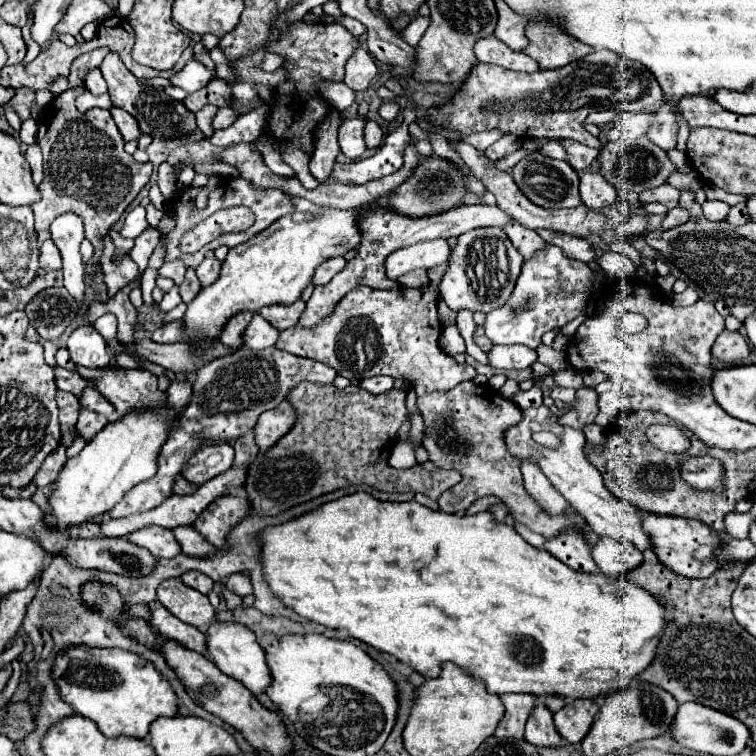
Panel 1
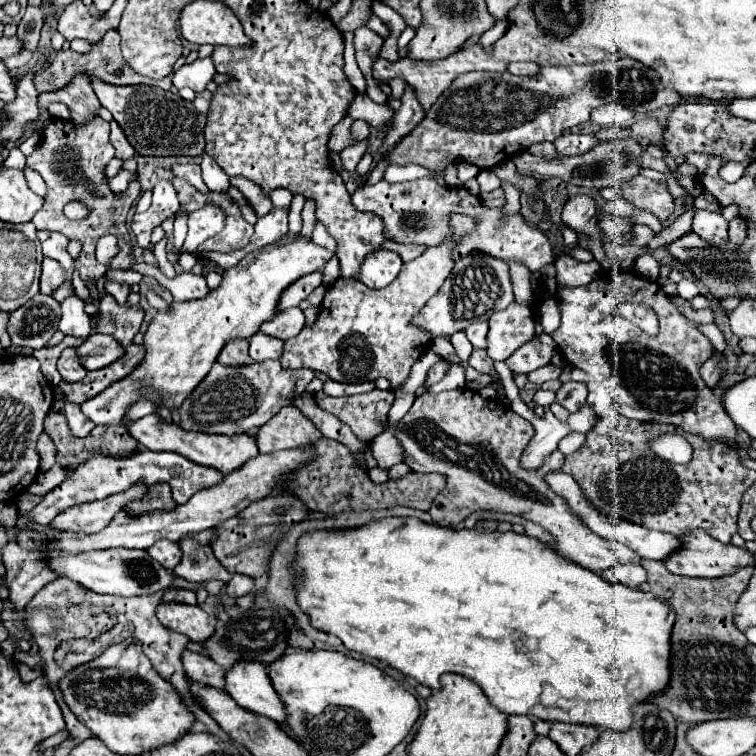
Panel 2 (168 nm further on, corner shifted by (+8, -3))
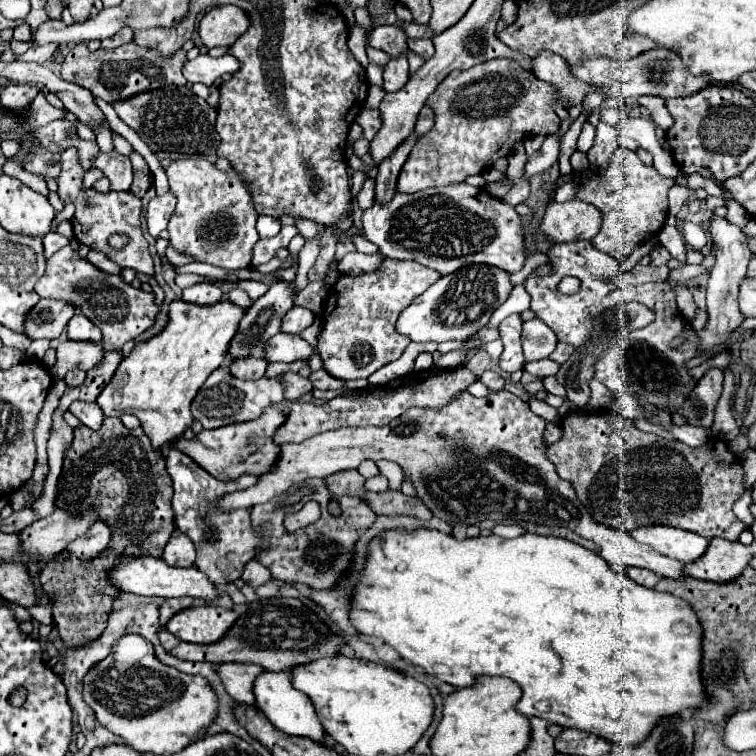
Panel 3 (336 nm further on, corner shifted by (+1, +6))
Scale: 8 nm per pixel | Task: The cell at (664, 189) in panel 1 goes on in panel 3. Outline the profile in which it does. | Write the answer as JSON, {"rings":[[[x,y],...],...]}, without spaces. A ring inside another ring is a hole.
{"rings":[[[618,148],[612,156],[610,168],[598,174],[598,180],[582,184],[576,194],[578,200],[590,202],[602,212],[602,228],[592,244],[622,262],[642,240],[642,232],[660,232],[664,226],[670,186],[674,186],[674,178],[658,174],[652,166],[644,166],[634,150]]]}

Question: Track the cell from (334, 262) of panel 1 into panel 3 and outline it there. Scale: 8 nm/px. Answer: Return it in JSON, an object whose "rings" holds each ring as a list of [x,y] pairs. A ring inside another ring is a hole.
{"rings":[[[278,280],[276,284],[272,284],[270,290],[268,290],[262,298],[258,298],[258,300],[252,304],[252,308],[248,310],[248,314],[242,318],[240,330],[236,332],[236,336],[232,338],[230,348],[228,348],[230,356],[232,356],[232,358],[246,358],[246,356],[258,358],[258,356],[264,356],[264,342],[266,342],[268,338],[272,338],[274,334],[280,332],[280,322],[282,322],[284,314],[294,306],[296,294],[298,294],[298,288],[296,288],[294,282]]]}

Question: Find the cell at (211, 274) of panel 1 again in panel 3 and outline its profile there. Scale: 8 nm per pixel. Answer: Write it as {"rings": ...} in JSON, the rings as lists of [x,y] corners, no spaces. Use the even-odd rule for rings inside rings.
{"rings":[[[194,284],[182,292],[182,300],[194,302],[194,304],[212,304],[222,298],[222,288],[218,284]]]}

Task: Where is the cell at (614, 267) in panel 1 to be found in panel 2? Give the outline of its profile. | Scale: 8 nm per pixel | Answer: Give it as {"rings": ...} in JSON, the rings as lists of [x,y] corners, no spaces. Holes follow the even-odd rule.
{"rings":[[[585,195],[571,197],[563,207],[561,219],[577,235],[585,235],[589,239],[589,245],[585,249],[593,253],[597,263],[601,263],[605,259],[605,251],[603,251],[601,231],[597,227],[597,205],[595,205],[595,201],[591,197],[585,197]]]}

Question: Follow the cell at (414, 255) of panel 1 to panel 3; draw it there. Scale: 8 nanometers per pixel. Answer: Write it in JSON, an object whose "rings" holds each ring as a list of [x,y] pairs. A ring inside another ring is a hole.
{"rings":[[[350,252],[338,262],[338,270],[342,274],[366,274],[376,272],[382,268],[382,262],[386,256],[382,252],[376,254],[362,254],[362,252]]]}

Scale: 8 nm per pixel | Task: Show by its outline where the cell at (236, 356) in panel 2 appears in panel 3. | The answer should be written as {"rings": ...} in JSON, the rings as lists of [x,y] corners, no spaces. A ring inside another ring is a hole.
{"rings":[[[234,358],[228,364],[228,370],[238,378],[260,378],[266,372],[266,358]]]}

